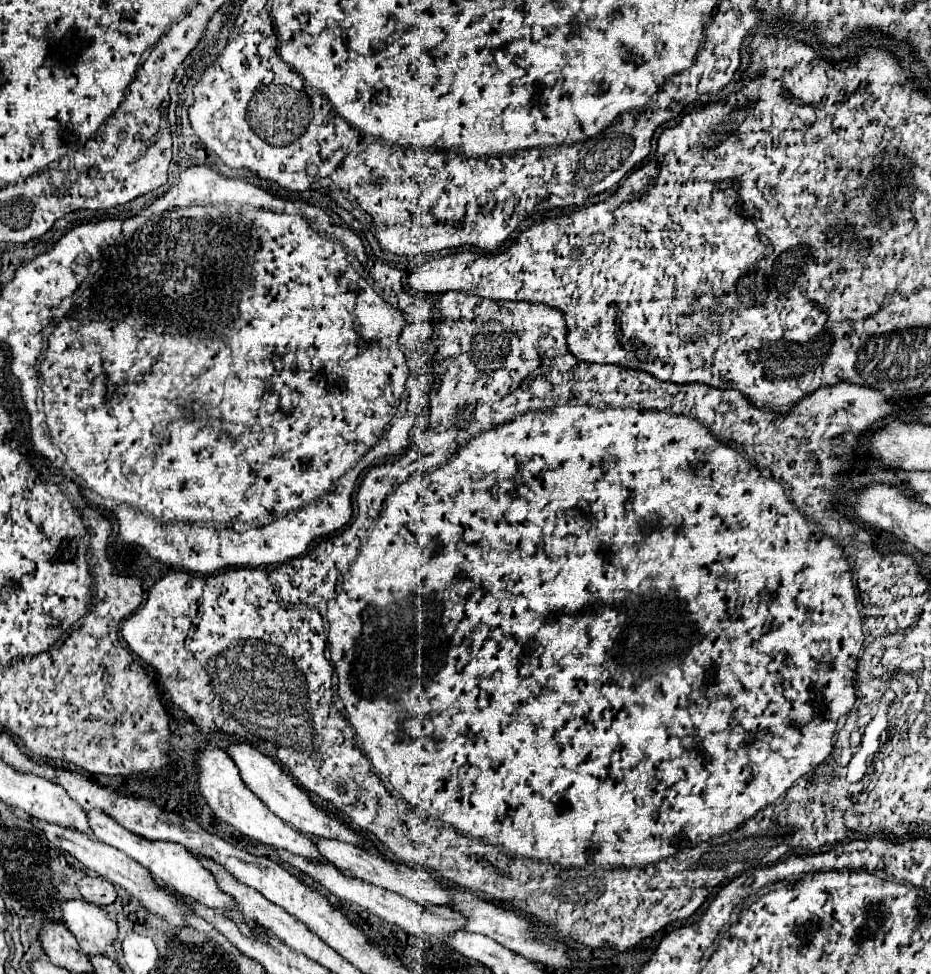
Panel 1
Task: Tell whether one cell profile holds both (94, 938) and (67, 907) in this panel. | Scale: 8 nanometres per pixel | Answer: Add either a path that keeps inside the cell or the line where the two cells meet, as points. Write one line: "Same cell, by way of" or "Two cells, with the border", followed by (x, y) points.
Same cell, by way of (94, 924)

